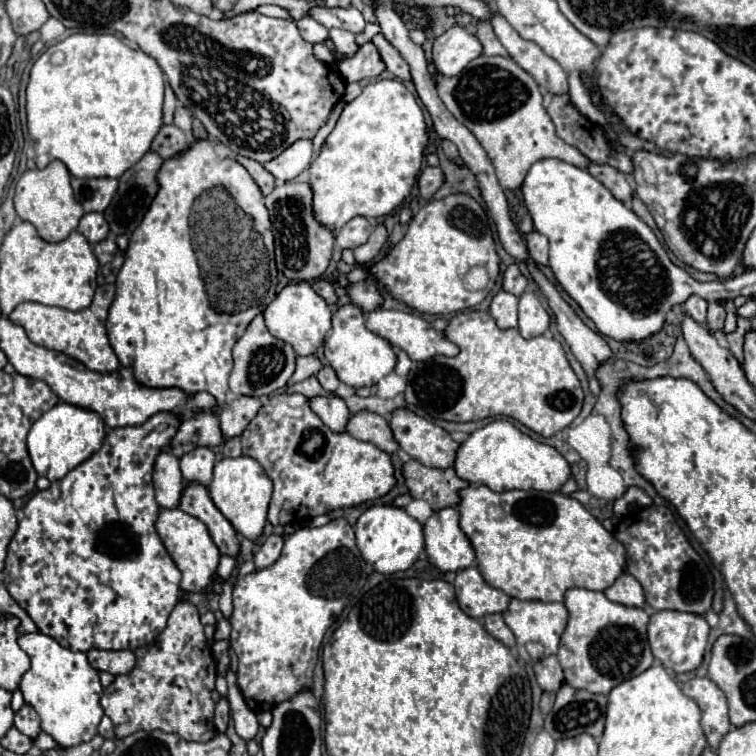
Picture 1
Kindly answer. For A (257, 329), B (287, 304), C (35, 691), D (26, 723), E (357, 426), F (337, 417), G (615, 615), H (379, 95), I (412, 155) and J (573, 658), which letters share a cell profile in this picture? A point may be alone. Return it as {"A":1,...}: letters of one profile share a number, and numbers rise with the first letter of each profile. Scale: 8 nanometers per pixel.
{"A":1,"B":2,"C":3,"D":4,"E":5,"F":6,"G":7,"H":8,"I":8,"J":7}

